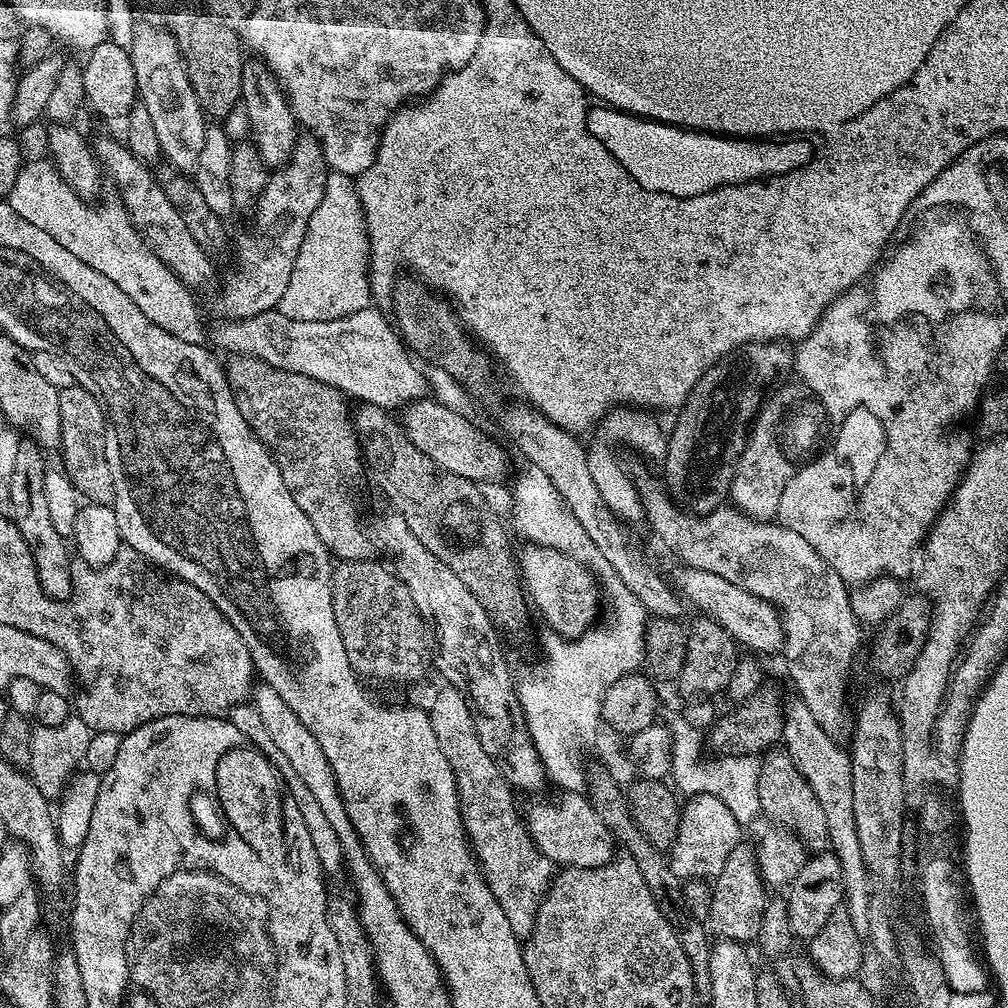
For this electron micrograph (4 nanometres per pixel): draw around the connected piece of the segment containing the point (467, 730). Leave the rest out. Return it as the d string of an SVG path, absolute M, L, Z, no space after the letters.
M444 686L441 689L432 700L430 715L434 734L442 745L446 760L450 762L450 770L454 770L454 778L460 791L460 813L464 815L464 829L468 831L468 839L472 841L472 851L475 852L476 859L480 861L480 868L484 871L484 881L490 886L494 898L498 898L502 910L506 910L506 918L510 918L510 926L514 934L526 938L532 933L540 903L548 893L549 884L552 883L554 864L539 851L532 840L525 817L516 809L516 800L512 797L514 795L512 785L500 773L500 767L492 761L490 754L486 754L476 733L476 727L472 725L472 709L469 708L464 695L451 686Z

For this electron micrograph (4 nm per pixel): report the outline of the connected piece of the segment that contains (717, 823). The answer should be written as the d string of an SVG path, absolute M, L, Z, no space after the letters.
M700 790L691 799L688 805L685 803L680 809L676 841L670 848L672 869L681 881L714 878L722 866L726 866L730 854L742 843L742 825L734 814L730 814L730 806L726 806L722 798Z

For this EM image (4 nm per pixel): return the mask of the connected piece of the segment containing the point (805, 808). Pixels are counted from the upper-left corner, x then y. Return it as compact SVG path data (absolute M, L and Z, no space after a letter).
M784 750L776 751L769 751L760 765L758 796L763 815L781 827L792 829L806 844L825 843L828 837L825 808L788 753Z

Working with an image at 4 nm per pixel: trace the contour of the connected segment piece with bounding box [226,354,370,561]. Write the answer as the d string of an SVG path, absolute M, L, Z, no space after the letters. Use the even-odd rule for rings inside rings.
M236 354L229 360L232 361L226 364L228 385L232 387L238 410L242 410L242 418L246 418L250 430L254 430L256 437L272 453L286 486L294 494L294 502L302 506L302 514L310 518L314 530L318 530L318 538L322 538L328 551L341 561L369 559L370 536L365 525L364 528L360 525L360 516L352 501L352 483L360 476L362 453L356 425L352 422L349 397L326 382L275 368L253 356Z

